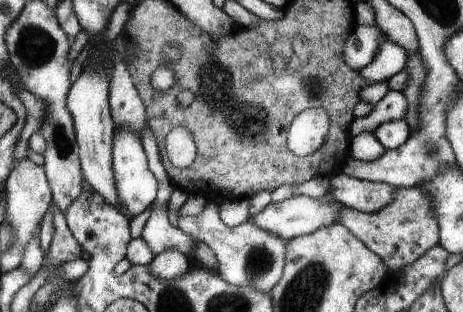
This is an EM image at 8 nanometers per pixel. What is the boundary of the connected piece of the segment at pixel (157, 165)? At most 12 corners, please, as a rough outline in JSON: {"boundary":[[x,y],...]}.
{"boundary":[[144,119],[140,143],[156,197],[148,207],[142,239],[156,253],[174,247],[182,255],[192,237],[170,225],[170,183],[152,129]]}

